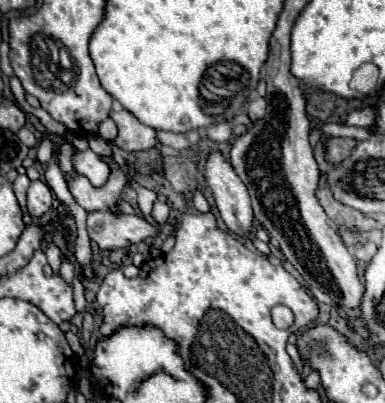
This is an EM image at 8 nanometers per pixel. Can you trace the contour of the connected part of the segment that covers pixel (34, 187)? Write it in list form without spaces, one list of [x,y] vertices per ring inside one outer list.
[[[34,180],[28,186],[28,212],[30,216],[42,216],[50,210],[50,192],[46,182]]]

